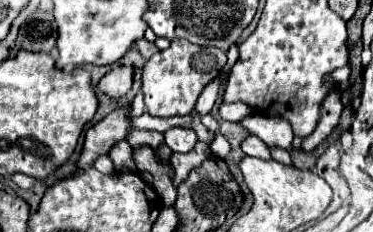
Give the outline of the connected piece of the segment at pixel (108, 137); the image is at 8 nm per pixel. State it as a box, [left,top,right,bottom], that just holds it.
[76,108,130,170]

